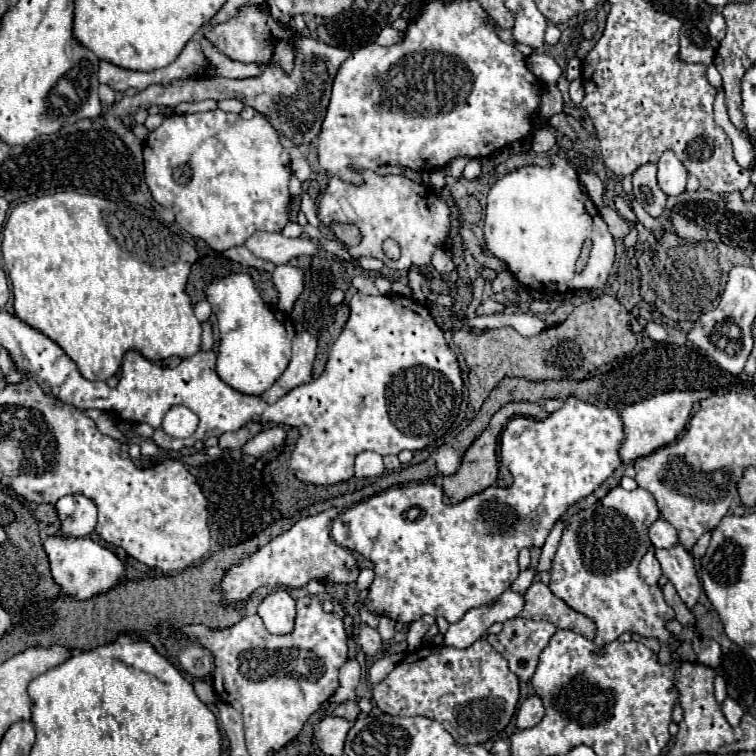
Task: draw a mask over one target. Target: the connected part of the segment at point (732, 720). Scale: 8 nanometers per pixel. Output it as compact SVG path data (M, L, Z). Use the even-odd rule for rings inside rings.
M728 697L724 703L722 703L722 713L726 715L726 719L728 719L728 723L730 723L732 727L736 727L736 725L740 723L742 715L744 715L742 707L740 707L736 701L732 701L730 697Z

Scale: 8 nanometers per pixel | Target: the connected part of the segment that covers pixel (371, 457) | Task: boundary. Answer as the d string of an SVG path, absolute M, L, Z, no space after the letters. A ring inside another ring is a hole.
M364 451L356 457L356 465L354 465L356 477L376 477L382 475L384 465L382 465L382 455L374 453L374 451Z

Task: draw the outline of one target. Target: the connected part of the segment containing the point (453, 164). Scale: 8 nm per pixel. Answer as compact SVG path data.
M456 157L456 159L452 159L444 169L446 169L446 173L450 175L450 177L456 177L456 179L460 179L462 177L462 171L464 171L464 167L466 167L466 163L468 163L470 159L460 159L460 157Z

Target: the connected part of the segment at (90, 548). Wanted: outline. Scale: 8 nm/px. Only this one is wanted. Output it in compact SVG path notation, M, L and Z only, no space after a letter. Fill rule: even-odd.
M48 535L44 539L44 549L50 559L50 571L54 581L62 587L64 593L76 599L90 599L94 595L106 593L116 587L124 579L124 565L122 561L102 547L100 543L92 541L90 537L66 537L66 535Z

